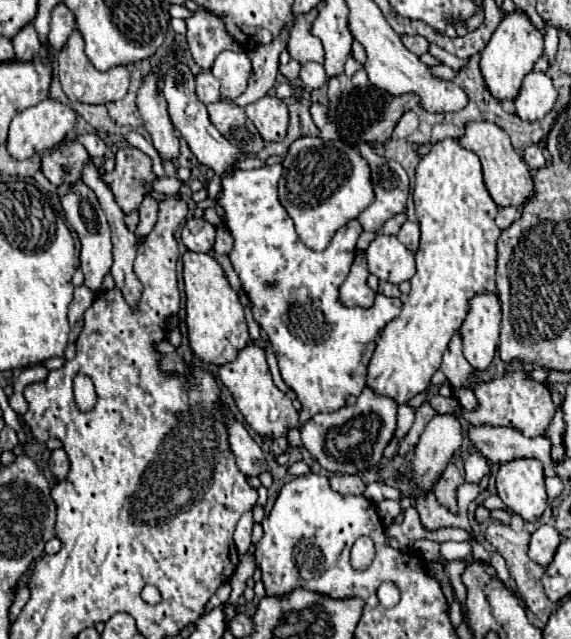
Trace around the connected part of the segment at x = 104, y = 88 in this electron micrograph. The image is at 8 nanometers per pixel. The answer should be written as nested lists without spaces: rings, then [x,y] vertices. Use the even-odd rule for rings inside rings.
[[[75,29],[71,33],[71,37],[67,39],[65,47],[59,51],[57,57],[57,77],[61,81],[61,87],[65,91],[65,95],[69,97],[69,101],[81,101],[81,103],[107,103],[107,101],[117,101],[123,99],[129,87],[129,69],[127,67],[113,67],[109,71],[97,71],[85,51],[83,51],[83,37],[81,33]]]

